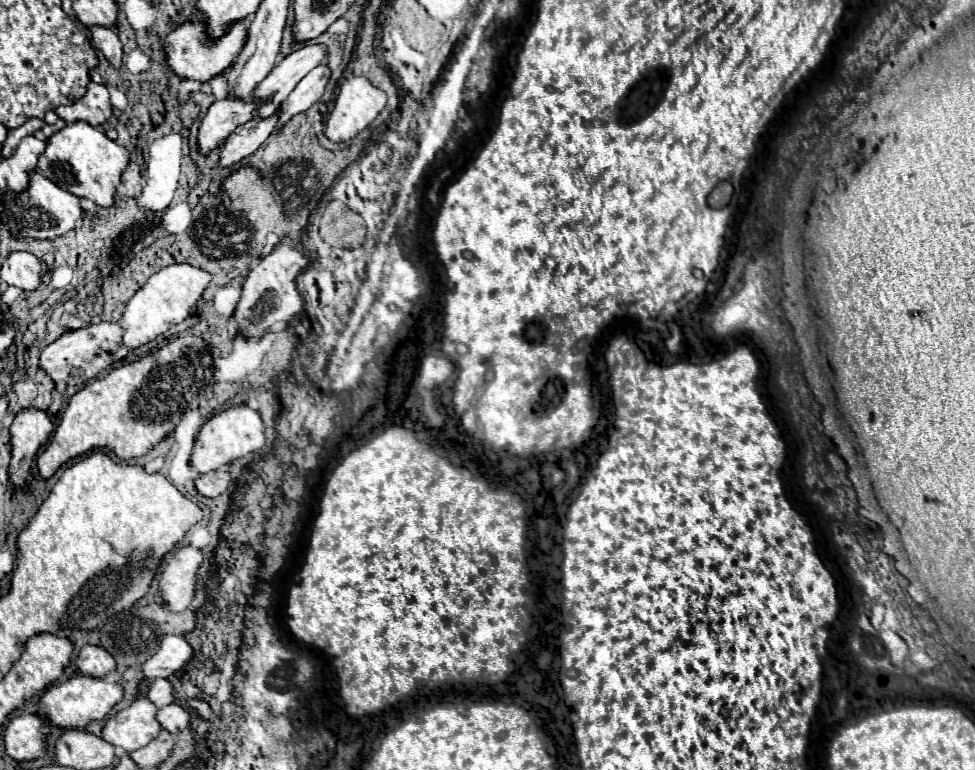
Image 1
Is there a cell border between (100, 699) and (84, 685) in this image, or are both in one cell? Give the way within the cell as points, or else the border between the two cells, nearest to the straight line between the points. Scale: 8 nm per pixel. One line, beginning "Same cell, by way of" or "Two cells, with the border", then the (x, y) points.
Same cell, by way of (87, 697)

